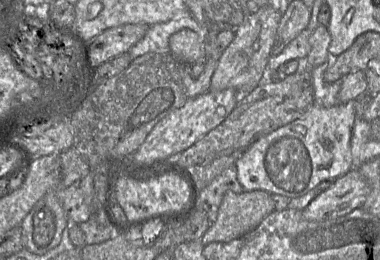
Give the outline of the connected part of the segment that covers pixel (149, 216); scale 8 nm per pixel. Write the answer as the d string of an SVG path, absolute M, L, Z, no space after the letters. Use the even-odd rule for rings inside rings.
M168 173L147 182L119 178L115 185L115 197L129 220L146 223L158 218L189 213L194 206L193 188L175 173Z

